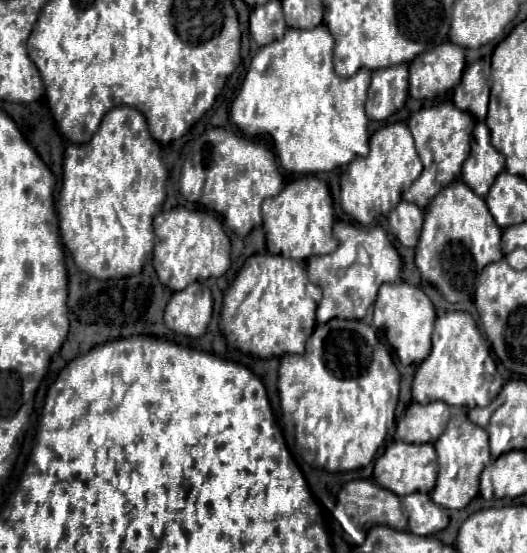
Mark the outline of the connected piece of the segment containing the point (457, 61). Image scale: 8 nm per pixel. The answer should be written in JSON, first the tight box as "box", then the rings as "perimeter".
{"box":[410,41,465,99],"perimeter":[[[450,41],[434,47],[432,51],[424,51],[424,55],[418,55],[410,63],[410,95],[414,99],[434,99],[438,93],[452,91],[460,83],[465,66],[464,47],[456,47]]]}

